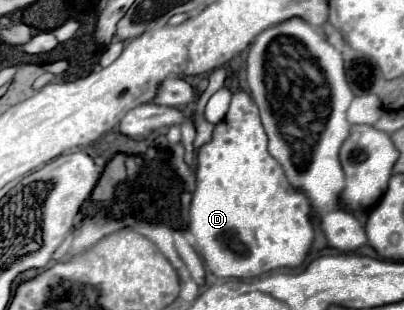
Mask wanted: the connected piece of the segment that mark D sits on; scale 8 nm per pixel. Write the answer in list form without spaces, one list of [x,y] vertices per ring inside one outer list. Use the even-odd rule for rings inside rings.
[[[235,92],[233,98],[231,98],[231,106],[229,106],[229,112],[225,116],[223,122],[219,122],[215,126],[215,132],[213,132],[213,140],[205,146],[199,148],[197,152],[197,188],[193,192],[193,200],[191,200],[191,208],[189,208],[189,230],[191,234],[195,236],[197,244],[199,244],[199,252],[203,254],[203,260],[207,264],[207,268],[217,276],[217,278],[257,278],[265,272],[271,272],[273,268],[299,268],[307,254],[309,254],[309,248],[313,244],[313,238],[315,238],[315,230],[313,230],[313,224],[311,224],[311,202],[307,198],[305,192],[297,190],[295,186],[289,184],[289,180],[285,178],[285,172],[281,170],[281,164],[269,154],[267,150],[267,134],[265,134],[265,128],[261,124],[261,118],[259,118],[259,110],[255,106],[255,102],[249,98],[249,94],[245,92]]]

